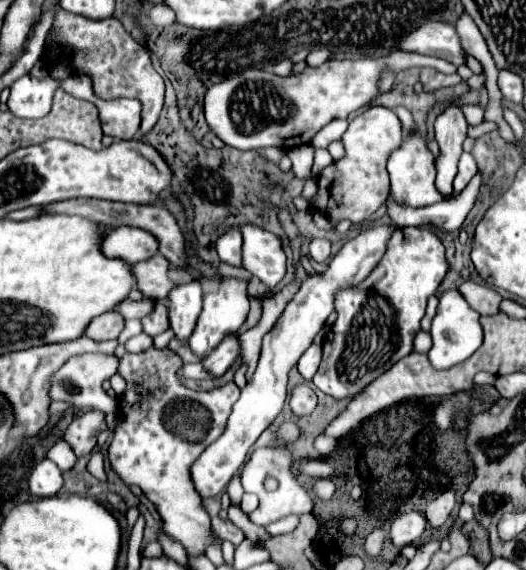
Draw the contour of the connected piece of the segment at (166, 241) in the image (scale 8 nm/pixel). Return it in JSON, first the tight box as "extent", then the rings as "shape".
{"extent":[45,198,189,268],"shape":[[[77,198],[77,200],[63,200],[57,204],[47,204],[45,206],[47,214],[79,214],[91,220],[97,220],[101,224],[111,224],[111,226],[137,226],[159,240],[159,254],[163,254],[175,268],[187,268],[189,264],[189,254],[185,248],[185,236],[173,218],[173,214],[163,208],[163,206],[139,206],[139,204],[123,204],[123,202],[109,202],[109,200],[93,200],[93,198]]]}

